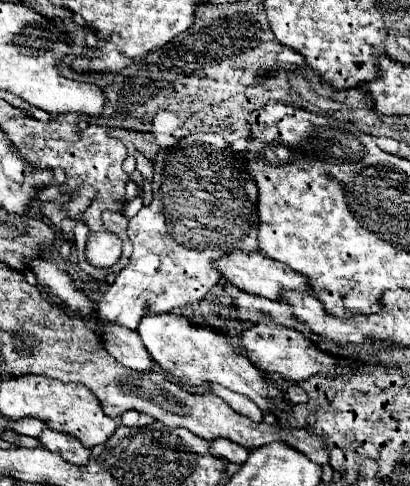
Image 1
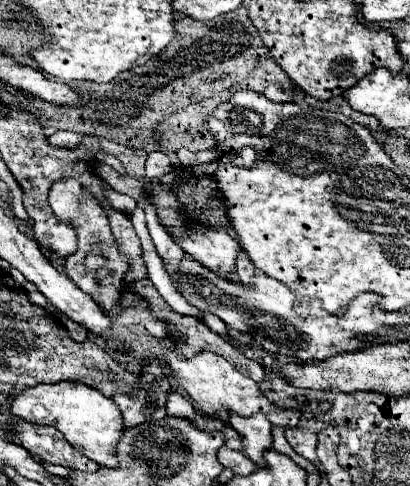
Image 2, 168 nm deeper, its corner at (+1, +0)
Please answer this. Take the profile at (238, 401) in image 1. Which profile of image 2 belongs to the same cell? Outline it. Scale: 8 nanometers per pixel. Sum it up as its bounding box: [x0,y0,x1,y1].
[228,412,272,466]

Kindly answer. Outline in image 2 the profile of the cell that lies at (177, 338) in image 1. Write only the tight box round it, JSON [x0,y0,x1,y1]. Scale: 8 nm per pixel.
[164,350,300,428]

